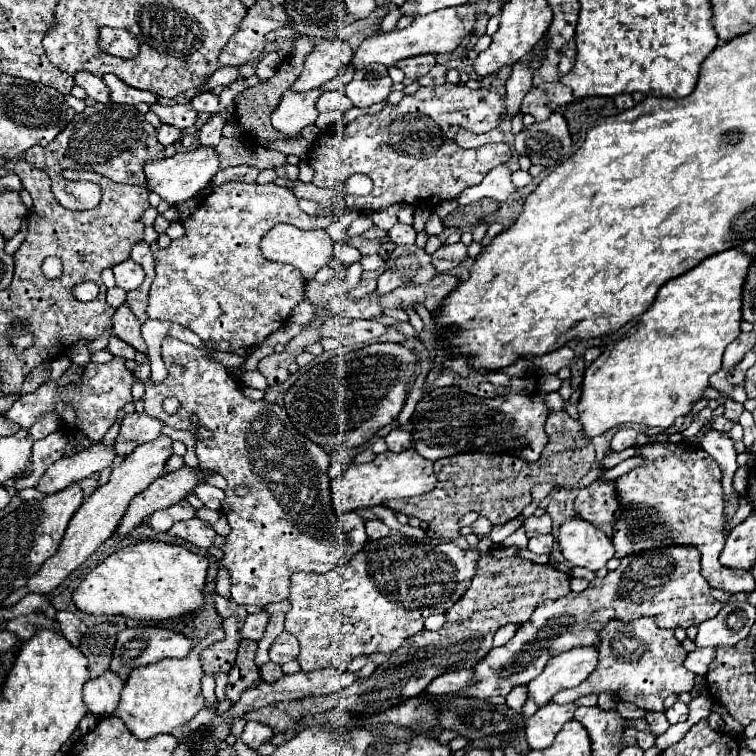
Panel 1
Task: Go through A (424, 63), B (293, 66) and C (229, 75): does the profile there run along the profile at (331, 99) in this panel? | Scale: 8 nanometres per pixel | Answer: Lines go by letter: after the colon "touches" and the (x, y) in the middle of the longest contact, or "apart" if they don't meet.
A: apart
B: apart
C: apart

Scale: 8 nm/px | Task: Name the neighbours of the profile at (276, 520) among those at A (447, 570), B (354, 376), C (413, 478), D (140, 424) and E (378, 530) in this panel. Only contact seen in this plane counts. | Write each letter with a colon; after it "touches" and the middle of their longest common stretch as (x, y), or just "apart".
A: touches (322, 573)
B: touches (302, 434)
C: touches (333, 507)
D: touches (155, 418)
E: touches (365, 530)

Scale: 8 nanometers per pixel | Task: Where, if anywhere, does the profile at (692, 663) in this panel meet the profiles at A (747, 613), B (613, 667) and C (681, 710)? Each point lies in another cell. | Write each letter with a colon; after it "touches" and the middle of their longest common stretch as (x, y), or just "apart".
A: touches (706, 646)
B: touches (686, 667)
C: apart

